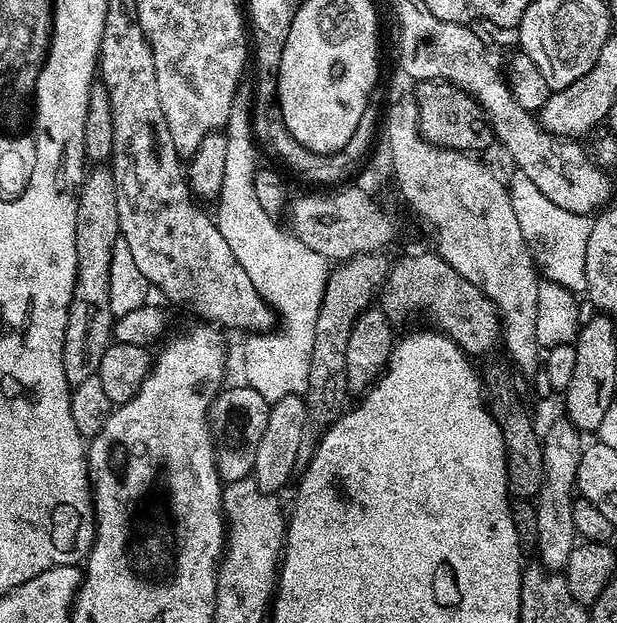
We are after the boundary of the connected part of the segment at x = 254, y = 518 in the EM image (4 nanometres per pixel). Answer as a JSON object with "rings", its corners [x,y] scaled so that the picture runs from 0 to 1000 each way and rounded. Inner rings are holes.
{"rings":[[[410,764],[392,767],[361,780],[361,820],[365,830],[365,886],[352,912],[350,952],[376,952],[376,936],[402,933],[402,955],[415,974],[438,974],[446,953],[447,931],[452,928],[452,904],[459,896],[460,862],[465,852],[465,831],[449,796],[428,790]]]}

